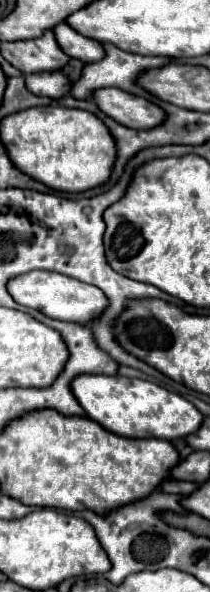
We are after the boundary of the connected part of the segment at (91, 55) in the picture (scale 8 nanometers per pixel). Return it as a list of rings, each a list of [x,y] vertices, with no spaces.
[[[65,22],[57,24],[53,28],[53,34],[57,38],[57,44],[61,46],[61,50],[65,50],[65,54],[69,54],[69,58],[81,60],[85,64],[87,62],[99,62],[103,58],[103,48],[99,42],[77,34],[69,26],[65,26]]]

